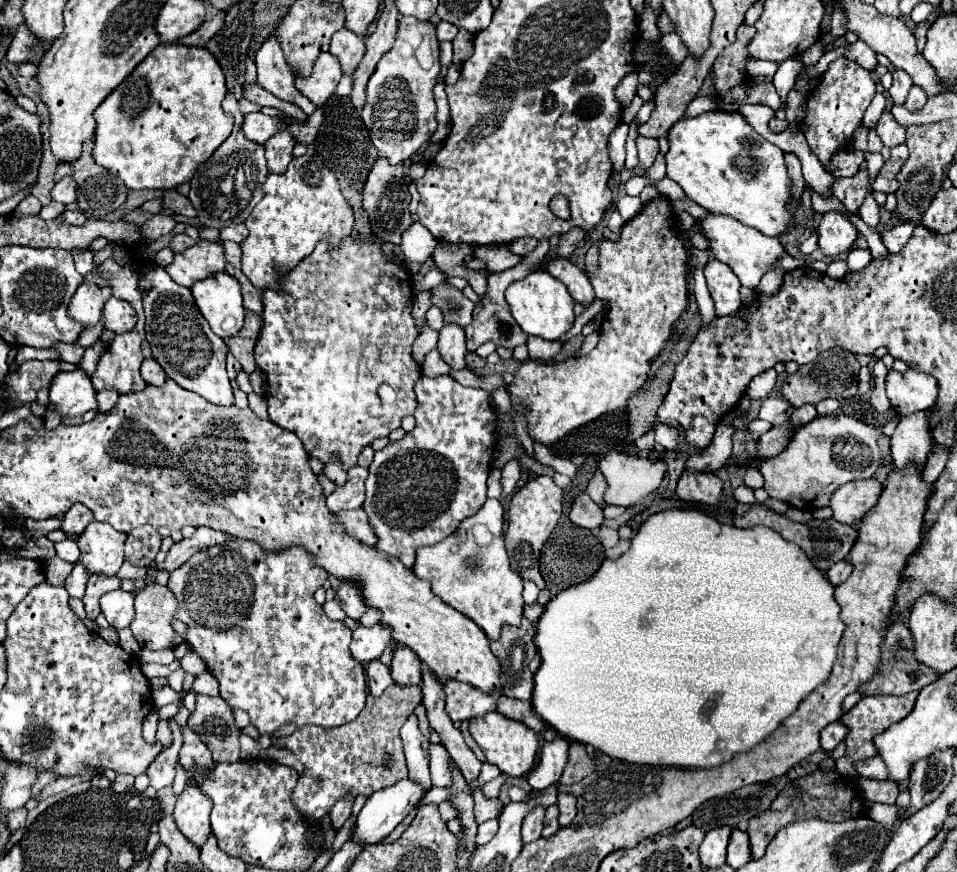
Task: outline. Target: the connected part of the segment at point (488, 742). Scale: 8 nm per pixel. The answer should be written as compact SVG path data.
M490 711L486 715L468 719L468 731L470 731L472 739L484 751L488 763L500 767L502 773L506 773L510 777L524 777L534 767L534 759L538 753L538 735L524 723L508 719L508 717L500 715L498 711Z

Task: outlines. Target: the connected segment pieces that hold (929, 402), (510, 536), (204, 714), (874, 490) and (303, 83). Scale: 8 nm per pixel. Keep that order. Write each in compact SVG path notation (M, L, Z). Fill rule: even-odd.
M906 369L904 373L892 371L892 373L888 373L888 379L886 379L886 393L888 393L888 399L892 401L892 407L900 415L910 415L916 411L924 411L936 403L938 381L932 375L926 375L926 373L916 371L916 369Z
M548 475L528 481L510 501L508 529L504 533L510 565L522 579L534 581L538 585L538 589L546 587L546 583L540 575L540 569L538 569L540 551L542 551L542 545L546 543L546 539L550 537L550 533L554 531L560 515L562 515L562 489Z
M196 695L196 711L190 715L190 729L200 735L218 763L240 759L240 729L234 723L232 707L222 697Z
M862 479L846 483L832 495L832 511L838 523L854 525L860 521L870 507L874 507L878 495L882 491L882 483L878 479Z
M322 53L312 67L310 77L296 77L294 85L296 89L306 95L314 105L324 105L328 101L328 97L334 93L338 81L342 79L342 71L340 71L340 63L336 63L336 59L332 59L332 55Z

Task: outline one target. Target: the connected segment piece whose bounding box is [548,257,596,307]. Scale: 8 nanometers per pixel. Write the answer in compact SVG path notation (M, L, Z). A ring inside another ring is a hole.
M560 257L554 259L548 265L548 273L552 273L552 277L556 277L558 281L562 281L566 285L568 293L572 295L572 299L576 303L588 307L596 299L586 273L582 269L578 269L574 263L570 263L568 259L560 259Z

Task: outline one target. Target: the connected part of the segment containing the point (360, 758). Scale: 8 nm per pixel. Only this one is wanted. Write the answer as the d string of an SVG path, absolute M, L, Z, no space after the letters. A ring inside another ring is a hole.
M390 685L380 697L368 695L362 713L346 725L332 729L304 725L296 727L290 737L274 741L274 745L290 749L306 767L292 793L292 801L296 801L296 807L306 821L312 821L312 825L318 827L320 817L328 815L332 803L336 803L336 799L342 799L346 793L352 793L354 797L370 797L374 791L392 787L408 777L400 741L400 727L421 701L420 686Z

